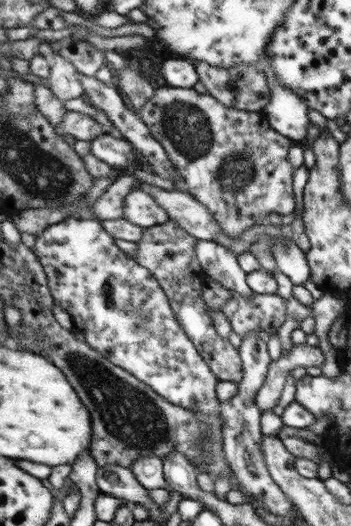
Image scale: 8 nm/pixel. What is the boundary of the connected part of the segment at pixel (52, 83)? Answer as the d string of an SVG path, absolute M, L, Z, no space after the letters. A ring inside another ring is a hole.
M55 54L54 56L54 65L48 75L49 88L64 103L74 98L83 97L84 86L78 78L79 71L76 66L62 55Z

